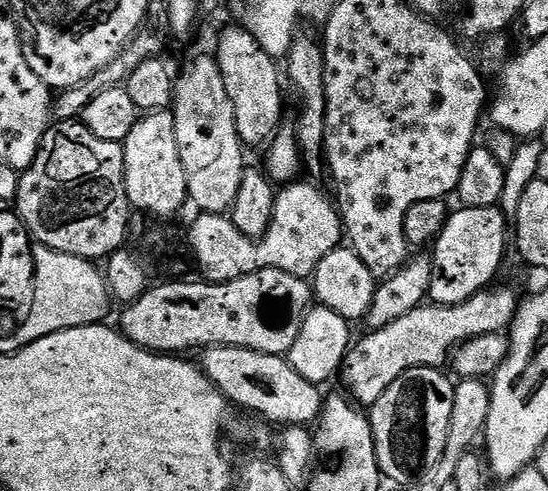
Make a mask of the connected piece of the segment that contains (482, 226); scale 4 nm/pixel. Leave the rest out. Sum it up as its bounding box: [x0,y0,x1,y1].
[429,206,508,307]

